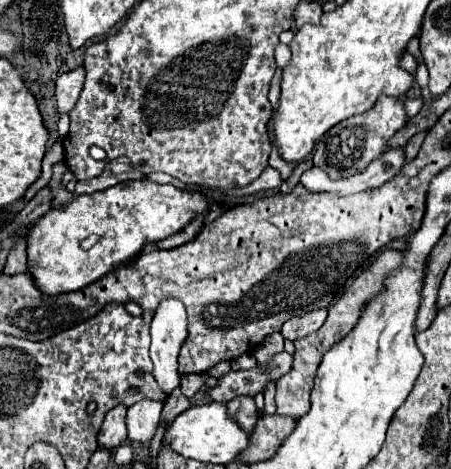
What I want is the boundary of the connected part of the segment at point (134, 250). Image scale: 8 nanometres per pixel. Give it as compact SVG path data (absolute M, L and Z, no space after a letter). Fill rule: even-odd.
M131 180L99 194L75 196L69 204L51 208L29 230L27 272L47 296L75 292L103 278L103 274L109 274L123 262L137 258L145 244L159 242L183 230L187 220L207 208L209 202L203 194L177 190L173 184L157 184L151 180ZM89 236L99 236L99 240L89 250L83 250L81 242Z

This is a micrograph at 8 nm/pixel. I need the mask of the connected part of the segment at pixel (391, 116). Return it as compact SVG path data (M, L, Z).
M381 96L371 110L363 112L361 116L347 118L347 120L339 122L337 126L333 126L317 142L315 152L313 152L313 164L323 168L331 180L347 178L357 172L363 172L375 158L379 158L385 152L389 138L399 128L403 128L405 122L407 122L407 114L403 108L403 100L391 98L391 96Z

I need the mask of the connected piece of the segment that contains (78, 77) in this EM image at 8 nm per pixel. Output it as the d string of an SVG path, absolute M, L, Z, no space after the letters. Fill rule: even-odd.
M75 68L57 78L55 98L57 98L57 108L61 114L69 114L73 110L73 106L77 104L81 88L83 88L83 80L85 80L83 68Z

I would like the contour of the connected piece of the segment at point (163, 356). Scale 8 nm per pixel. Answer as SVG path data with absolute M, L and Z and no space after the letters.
M177 298L161 300L155 308L149 332L155 380L159 380L159 386L171 394L179 386L177 358L183 342L187 340L187 312L183 302Z

